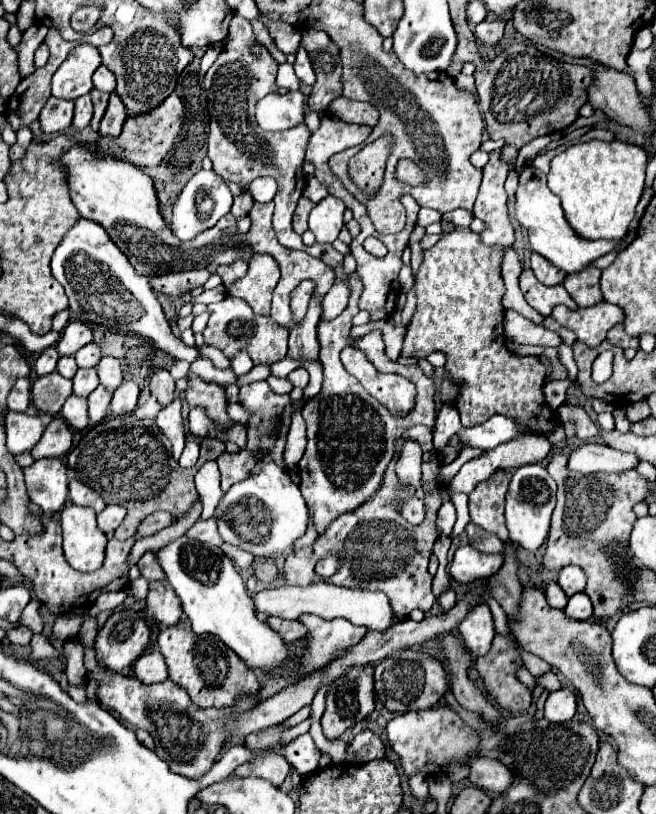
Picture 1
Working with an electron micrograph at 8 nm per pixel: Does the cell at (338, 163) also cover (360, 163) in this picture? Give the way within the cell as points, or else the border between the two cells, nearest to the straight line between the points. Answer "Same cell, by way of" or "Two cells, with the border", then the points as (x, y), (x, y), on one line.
Two cells, with the border (363, 144), (362, 150), (349, 160), (348, 171), (353, 182), (364, 193)

